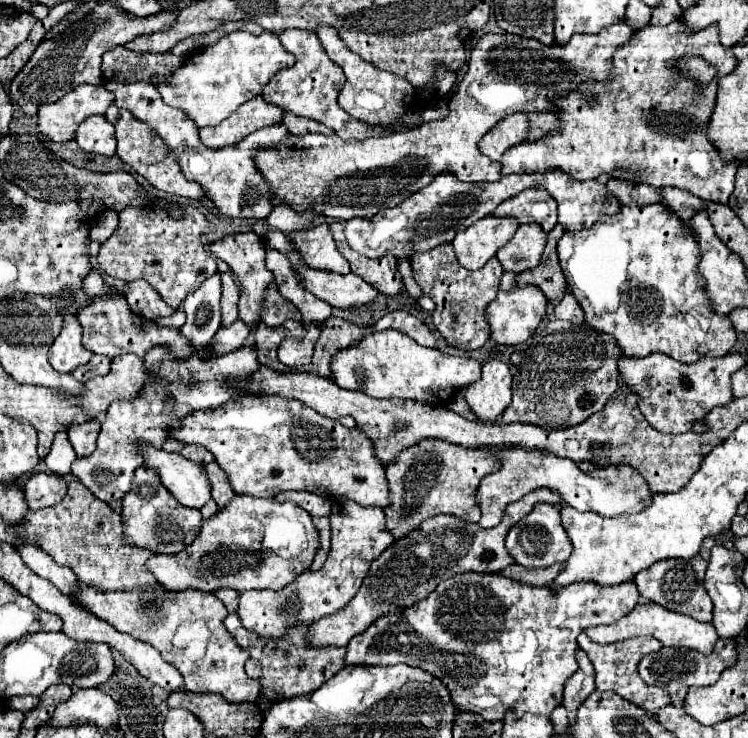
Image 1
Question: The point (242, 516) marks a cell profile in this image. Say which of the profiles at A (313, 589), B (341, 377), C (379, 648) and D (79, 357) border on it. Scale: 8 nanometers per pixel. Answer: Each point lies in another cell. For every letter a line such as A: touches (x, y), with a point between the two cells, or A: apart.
A: touches (275, 589)
B: apart
C: apart
D: apart

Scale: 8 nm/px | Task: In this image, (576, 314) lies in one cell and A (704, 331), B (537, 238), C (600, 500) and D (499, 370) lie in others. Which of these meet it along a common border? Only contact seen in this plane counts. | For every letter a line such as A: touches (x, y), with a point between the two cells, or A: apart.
A: touches (578, 303)
B: apart
C: apart
D: apart

